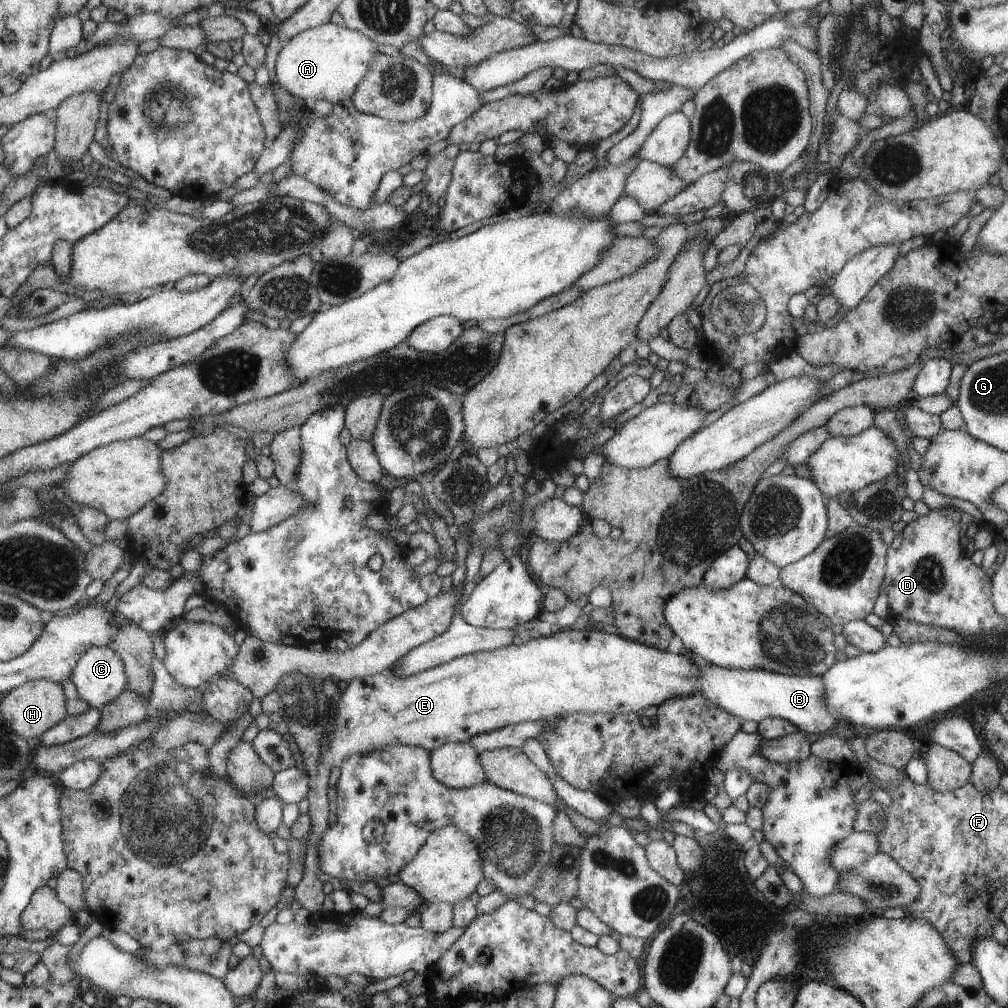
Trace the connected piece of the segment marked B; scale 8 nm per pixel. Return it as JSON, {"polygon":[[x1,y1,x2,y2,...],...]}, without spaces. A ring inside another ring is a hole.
{"polygon":[[706,663,705,666,699,667,697,670,697,684,699,690,696,694,701,694,707,702,711,702,713,706,721,708,738,717,741,721,753,720,758,723,765,718,777,717,787,722,791,722,798,730,806,734,823,734,825,730,829,730,835,724,839,723,839,716,831,710,827,710,827,706,823,706,823,678,817,675,797,676,782,675,759,669,724,669,717,665]]}

